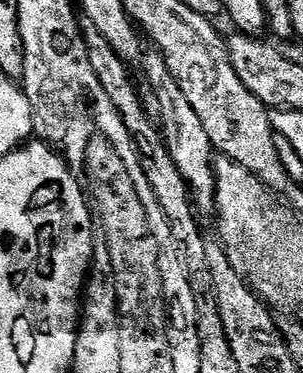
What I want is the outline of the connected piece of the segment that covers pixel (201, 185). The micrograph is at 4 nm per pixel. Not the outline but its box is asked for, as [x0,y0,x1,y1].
[143,50,217,213]

